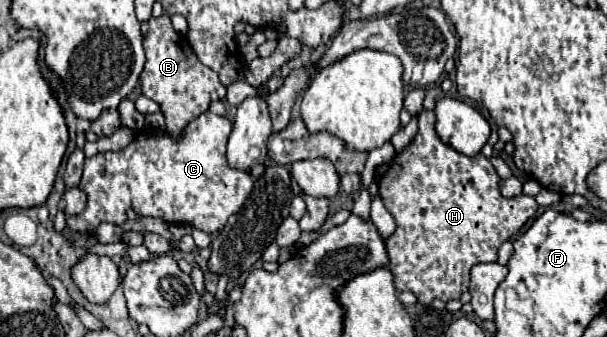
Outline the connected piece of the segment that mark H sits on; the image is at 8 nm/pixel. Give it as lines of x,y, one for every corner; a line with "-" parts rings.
422,111
418,115
418,133
412,143
398,153
380,183
380,197
386,209
396,221
396,231
386,239
386,249
390,257
388,269
394,275
396,291
412,291
422,305
430,305
434,299
450,301
460,299
468,291
470,267
474,263
496,261
498,247
518,235
522,225
536,215
538,203
534,197
504,197
500,193
500,177
492,163
482,155
466,157
452,147
444,145
434,131
434,113

